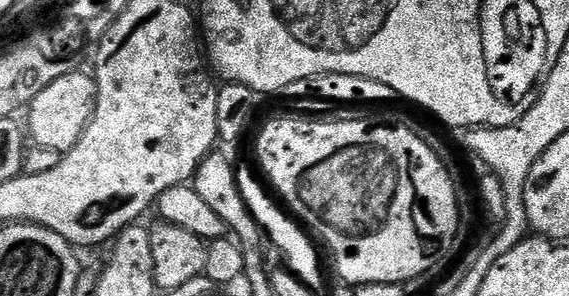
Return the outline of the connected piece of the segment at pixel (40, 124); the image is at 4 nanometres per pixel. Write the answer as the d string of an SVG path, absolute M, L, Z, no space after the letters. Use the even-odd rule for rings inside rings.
M72 69L66 75L51 78L29 105L29 138L44 149L56 149L63 153L71 151L85 133L86 126L90 124L97 103L98 86L94 84L93 74L86 72L85 75L78 69Z

